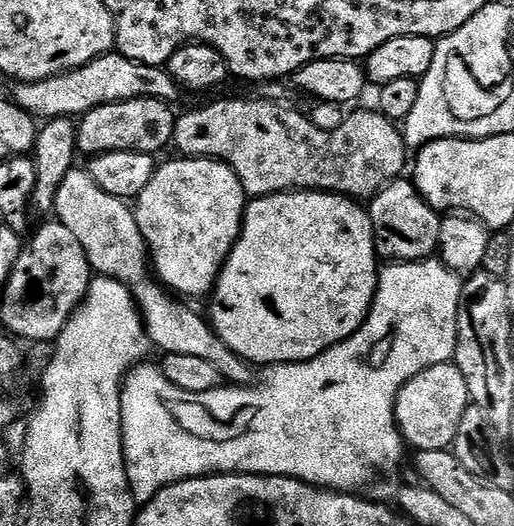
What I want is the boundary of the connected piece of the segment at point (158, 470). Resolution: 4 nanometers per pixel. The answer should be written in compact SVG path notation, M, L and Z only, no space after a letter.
M436 257L424 258L421 262L394 262L386 265L377 275L377 291L373 297L373 307L365 317L364 324L350 338L335 344L327 352L306 362L281 362L277 366L266 366L260 371L259 380L254 381L250 386L222 384L216 390L207 392L183 392L183 388L175 388L175 384L171 384L167 376L163 376L160 365L134 366L121 384L121 443L132 497L138 503L144 504L171 484L185 482L189 478L208 478L211 474L264 474L271 478L294 478L300 482L306 482L308 486L320 486L322 490L357 492L372 474L377 474L380 470L395 469L400 464L405 450L407 451L407 443L397 429L397 417L393 415L395 400L403 384L419 376L419 372L427 368L435 368L435 364L454 361L462 285L462 279L452 274Z

